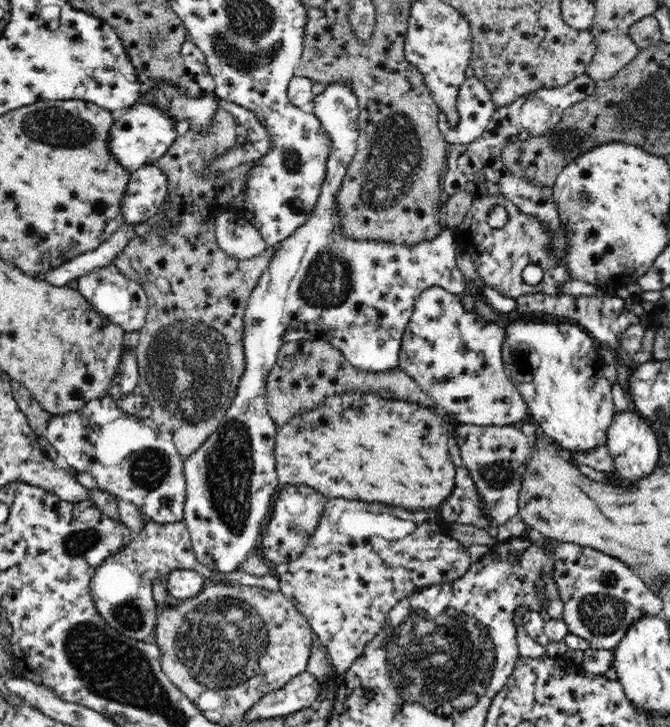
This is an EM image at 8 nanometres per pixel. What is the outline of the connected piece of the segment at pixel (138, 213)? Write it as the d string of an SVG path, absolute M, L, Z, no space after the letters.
M155 163L137 168L131 173L131 182L123 202L124 222L145 224L159 211L168 193L168 179Z

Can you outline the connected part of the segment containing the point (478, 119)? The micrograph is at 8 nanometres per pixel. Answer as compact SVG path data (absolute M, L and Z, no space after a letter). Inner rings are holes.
M466 77L457 92L457 109L460 123L450 129L446 115L437 113L438 127L448 144L470 144L478 140L491 123L497 109L489 96L488 89L476 77Z

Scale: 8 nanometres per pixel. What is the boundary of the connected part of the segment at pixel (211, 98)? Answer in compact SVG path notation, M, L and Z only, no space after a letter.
M159 84L155 91L144 92L142 100L154 102L160 108L166 109L177 123L179 120L188 121L189 128L195 130L208 126L218 109L218 98L214 92L202 99L196 99L186 95L177 85Z

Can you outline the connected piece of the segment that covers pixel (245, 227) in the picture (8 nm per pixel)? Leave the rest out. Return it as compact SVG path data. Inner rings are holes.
M231 209L215 218L215 239L222 251L239 261L258 256L267 248L256 227Z

